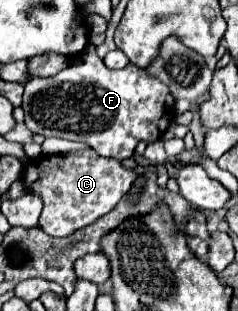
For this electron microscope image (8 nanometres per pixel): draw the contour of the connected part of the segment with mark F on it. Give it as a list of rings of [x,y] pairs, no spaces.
[[[89,44],[89,48],[83,52],[81,62],[67,66],[65,70],[61,70],[59,74],[51,78],[31,78],[25,84],[21,106],[25,110],[25,126],[33,134],[87,142],[101,156],[115,158],[115,160],[131,158],[139,140],[145,140],[145,142],[159,140],[165,128],[169,126],[171,118],[175,116],[175,114],[169,114],[173,110],[173,98],[169,94],[169,88],[163,82],[149,76],[143,68],[135,68],[133,64],[127,64],[121,70],[107,68],[103,60],[97,56],[93,44]]]

